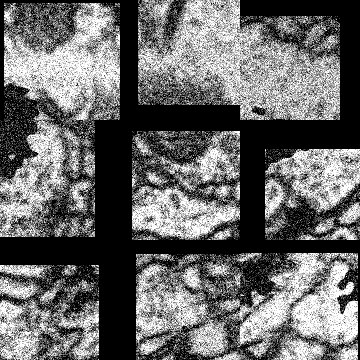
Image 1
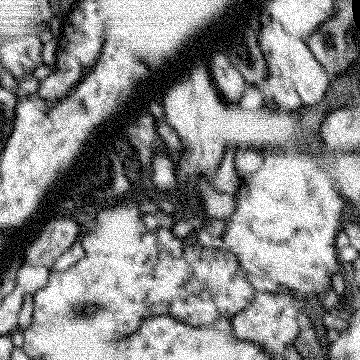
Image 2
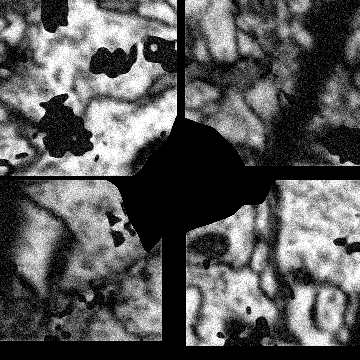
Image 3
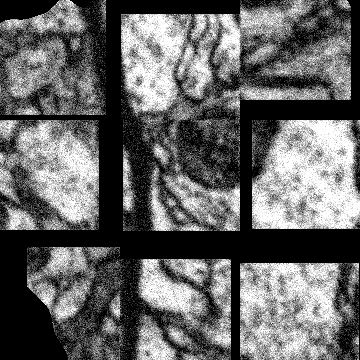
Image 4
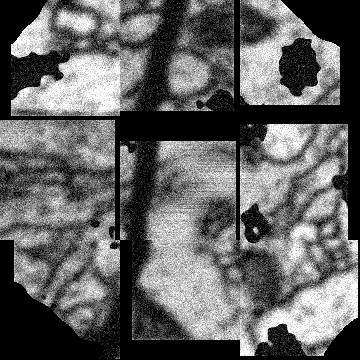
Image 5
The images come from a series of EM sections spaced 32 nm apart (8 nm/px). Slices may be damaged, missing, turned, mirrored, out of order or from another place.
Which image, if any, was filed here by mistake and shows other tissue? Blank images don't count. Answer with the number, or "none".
5

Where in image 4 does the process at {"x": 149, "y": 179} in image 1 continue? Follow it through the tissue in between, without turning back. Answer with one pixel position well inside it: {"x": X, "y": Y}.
{"x": 158, "y": 151}

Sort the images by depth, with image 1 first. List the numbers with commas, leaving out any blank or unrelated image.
1, 3, 4, 2

